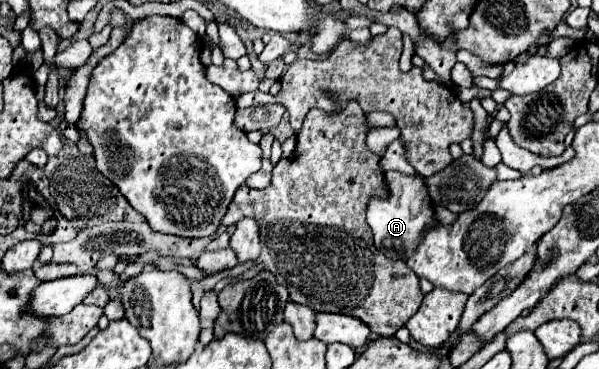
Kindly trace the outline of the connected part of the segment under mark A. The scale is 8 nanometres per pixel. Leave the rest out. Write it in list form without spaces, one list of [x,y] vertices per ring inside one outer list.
[[[386,172],[386,184],[390,188],[388,200],[370,200],[368,204],[368,224],[374,232],[374,246],[388,258],[406,260],[420,242],[420,234],[434,222],[428,188],[422,176],[410,178],[400,172]]]

